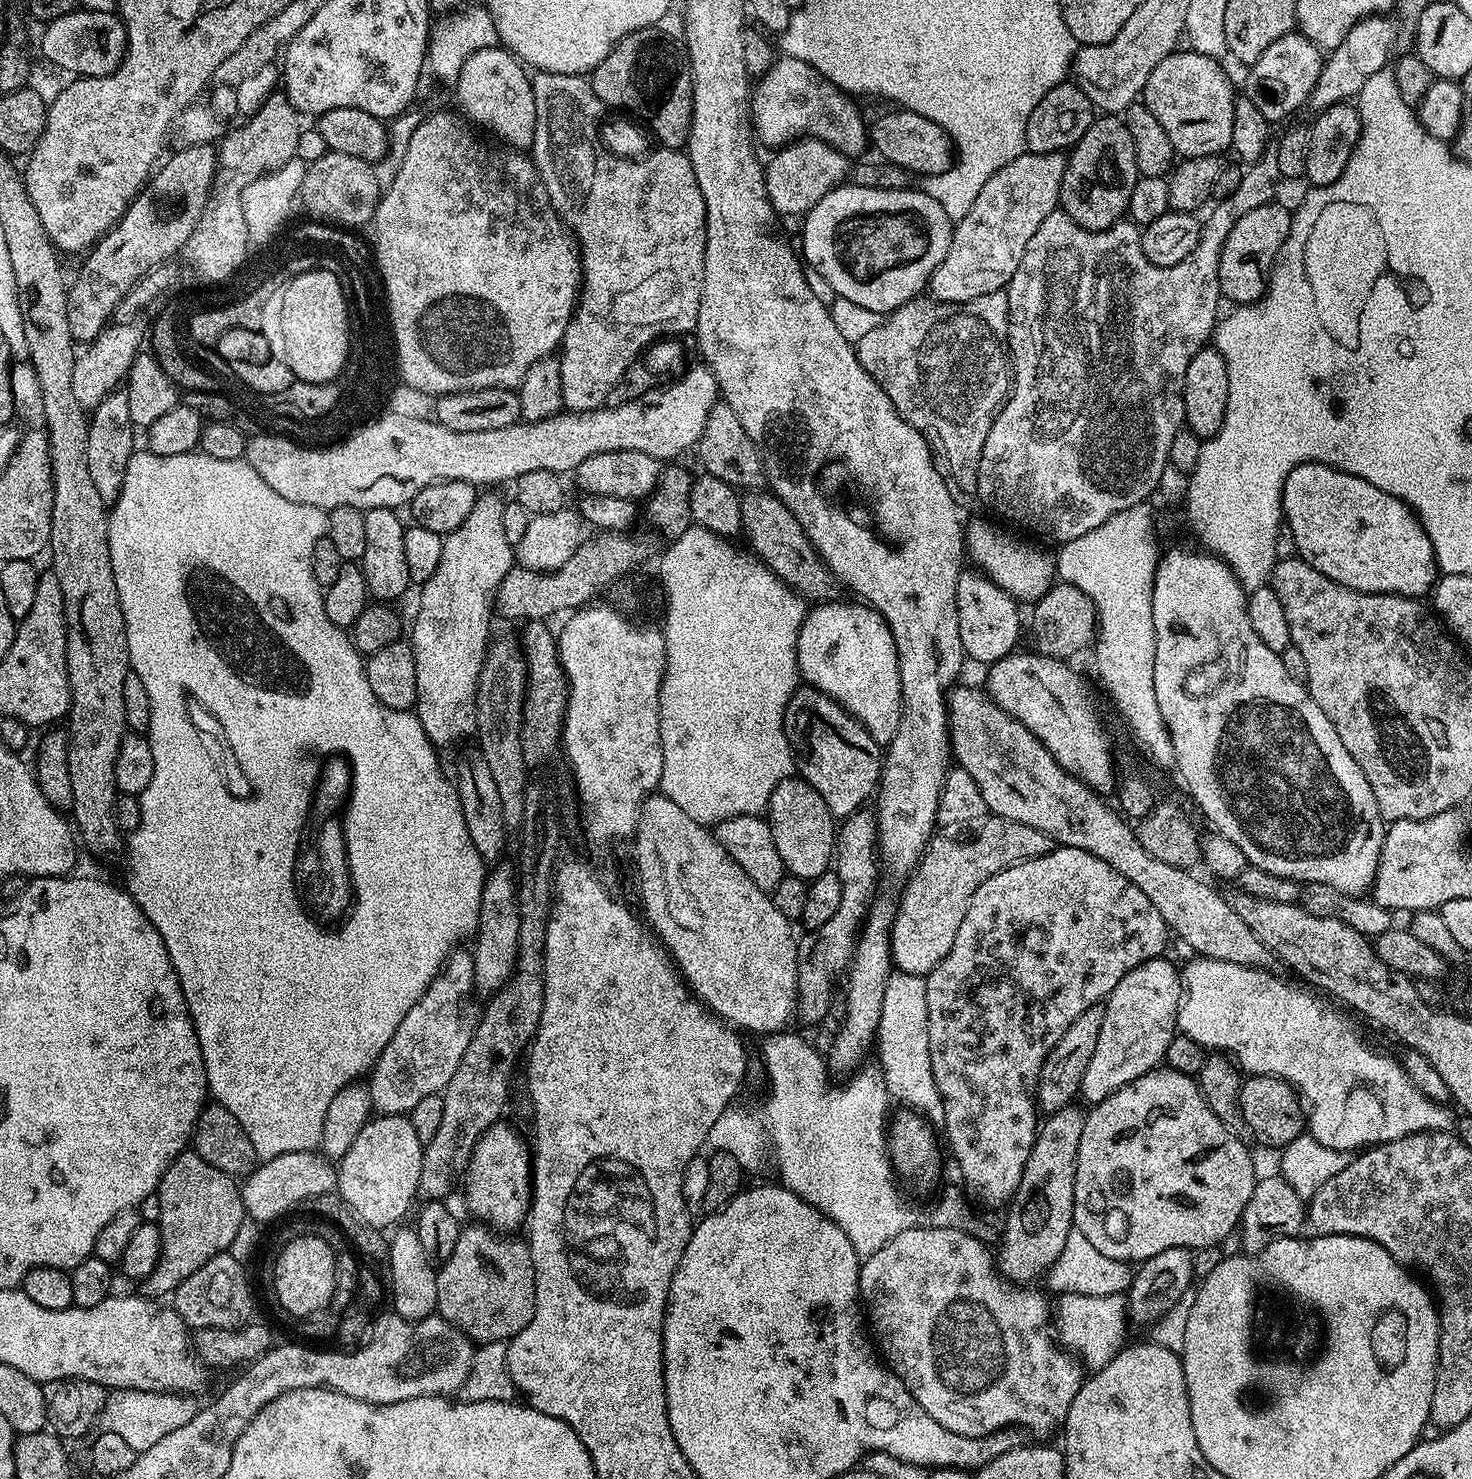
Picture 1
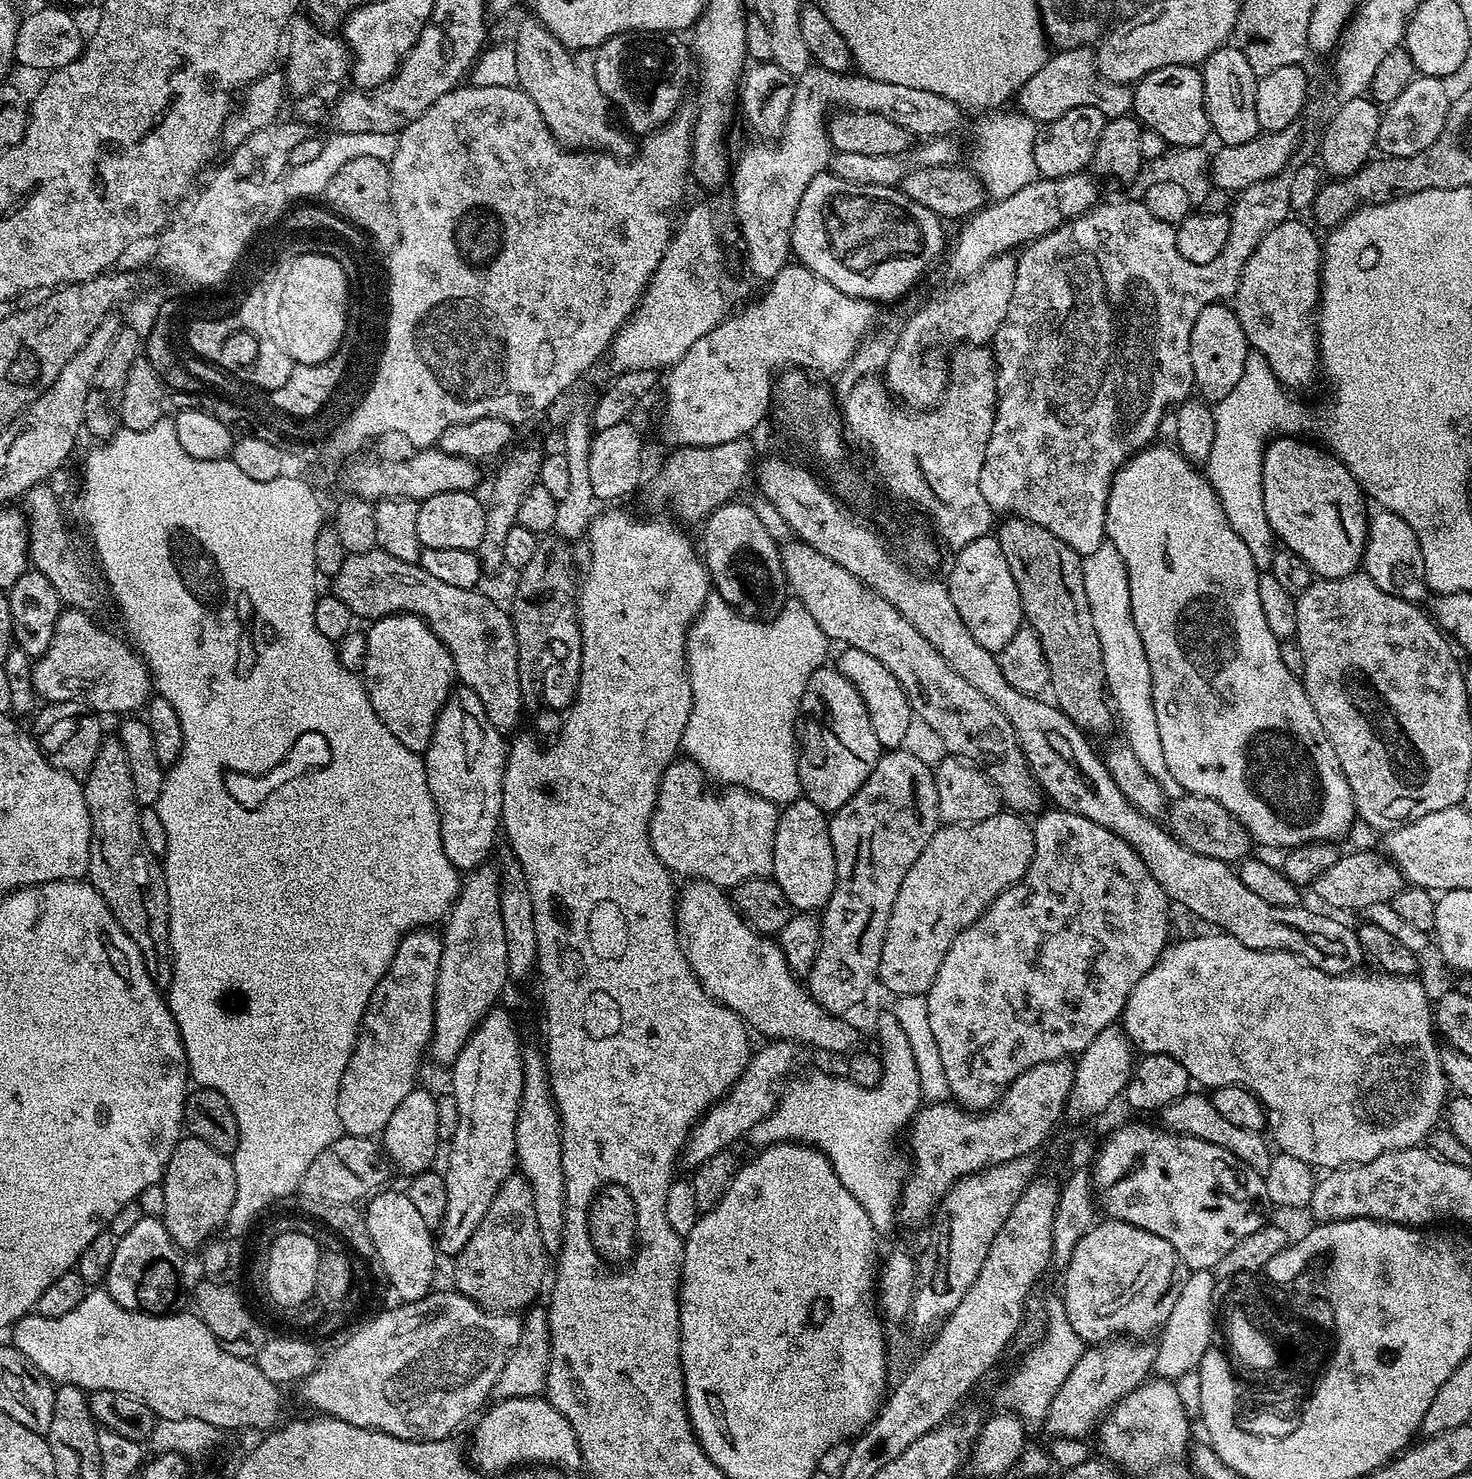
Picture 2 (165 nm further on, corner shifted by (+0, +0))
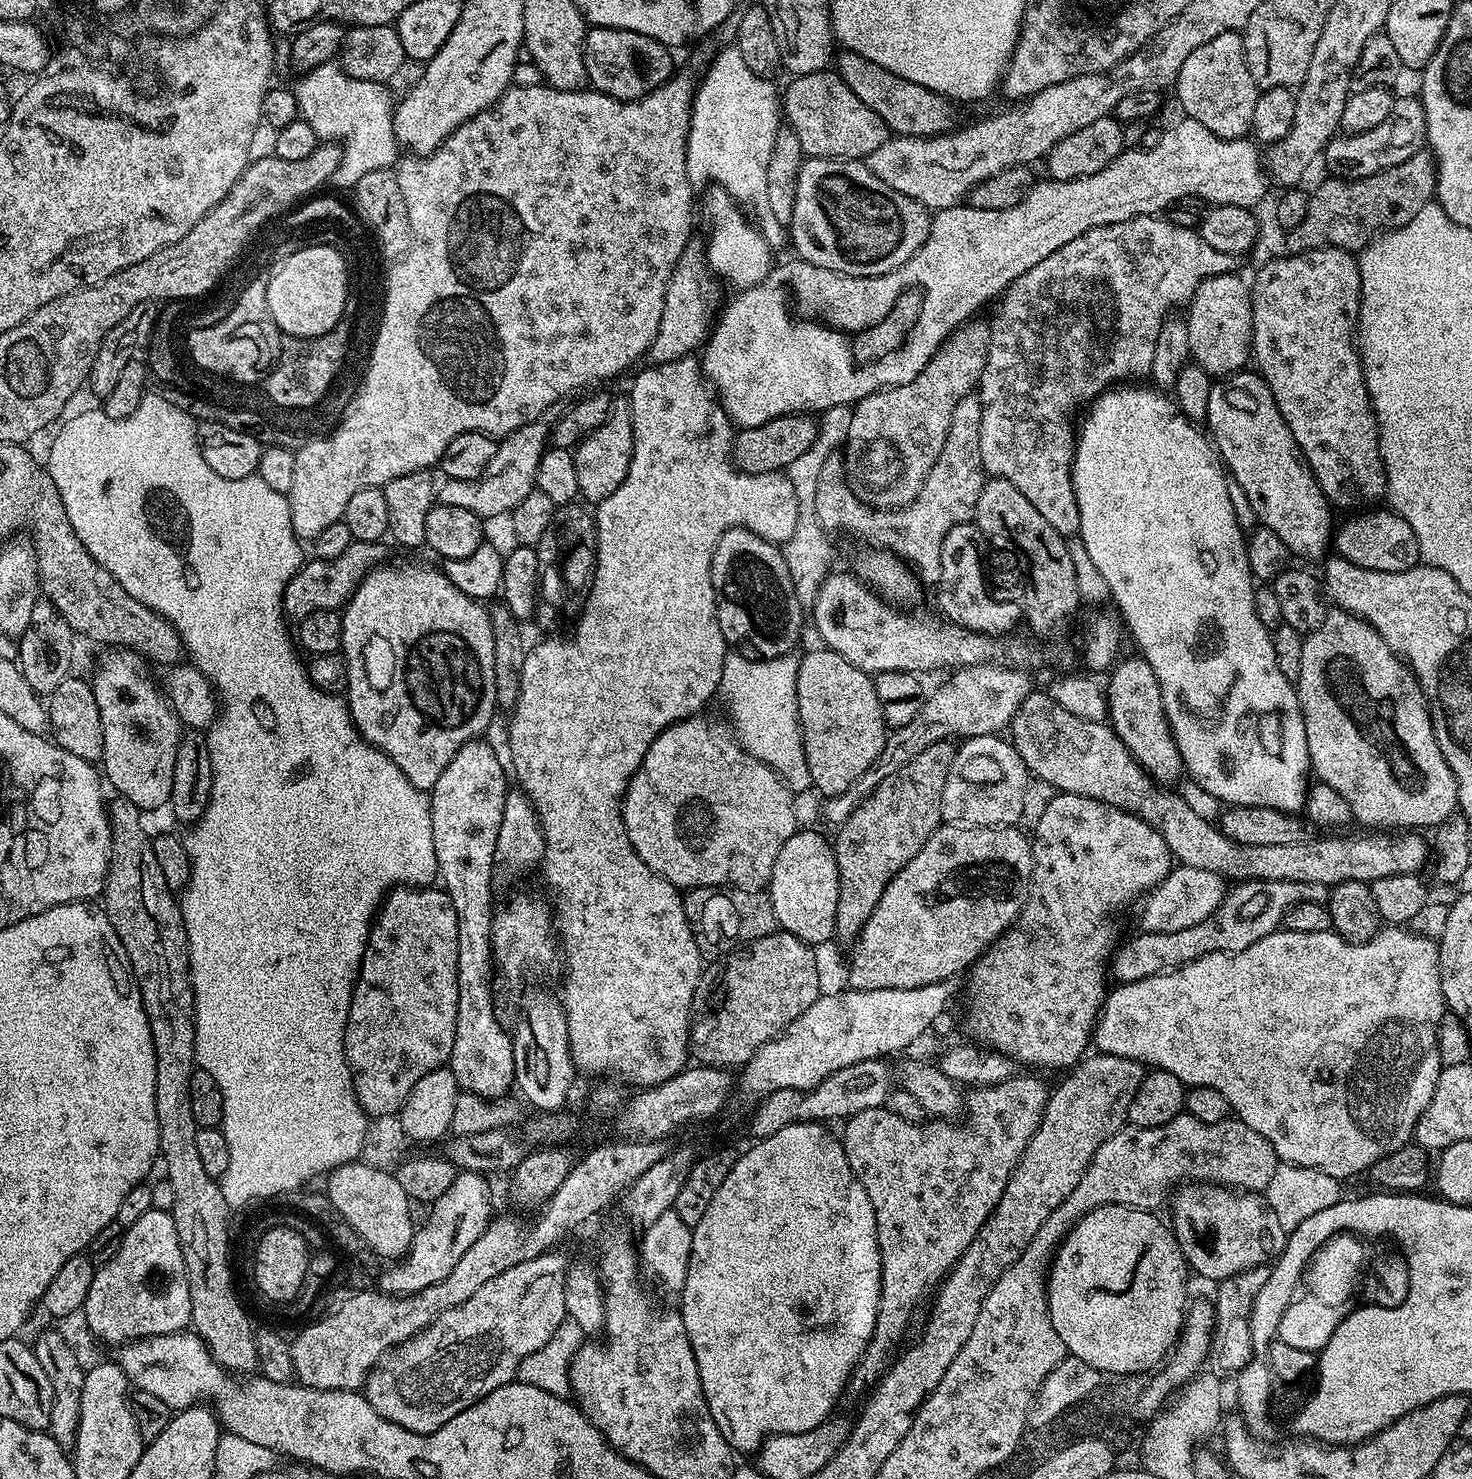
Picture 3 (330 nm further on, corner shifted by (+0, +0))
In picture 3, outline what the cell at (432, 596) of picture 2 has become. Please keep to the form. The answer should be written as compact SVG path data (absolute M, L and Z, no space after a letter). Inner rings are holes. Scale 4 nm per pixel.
M357 543L347 548L338 558L333 560L311 559L301 565L299 571L292 576L291 582L284 588L283 606L285 615L295 621L304 620L305 616L315 610L340 610L351 600L356 588L369 572L377 566L383 565L383 543Z

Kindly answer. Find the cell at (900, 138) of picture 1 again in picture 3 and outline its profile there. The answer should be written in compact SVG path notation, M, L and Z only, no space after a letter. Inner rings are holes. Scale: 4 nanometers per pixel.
M835 70L815 72L797 76L791 82L793 84L789 86L788 93L785 96L783 93L782 96L782 116L787 127L801 143L805 157L822 156L830 160L863 161L870 154L874 154L874 150L878 150L882 142L888 140L890 133L886 122L882 122L882 118L878 118L878 114L874 114L874 110L870 110L870 106L866 106L866 102L862 102L862 98L858 98L858 94L850 90L850 86L846 86L846 82L842 82L839 72Z

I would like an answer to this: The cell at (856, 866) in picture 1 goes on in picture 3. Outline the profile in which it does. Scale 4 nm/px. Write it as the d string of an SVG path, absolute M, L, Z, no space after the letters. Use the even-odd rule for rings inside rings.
M941 742L934 746L926 746L922 754L910 758L906 766L902 766L894 774L890 774L881 782L875 790L868 795L863 802L846 818L844 824L839 825L840 832L834 836L834 847L836 850L836 861L838 862L838 874L840 875L840 889L838 890L838 914L836 915L835 939L855 941L859 937L864 923L870 918L874 906L878 904L878 898L886 890L886 886L926 846L930 834L939 828L940 807L942 806L942 786L946 786L946 774L952 761L953 745L948 742Z

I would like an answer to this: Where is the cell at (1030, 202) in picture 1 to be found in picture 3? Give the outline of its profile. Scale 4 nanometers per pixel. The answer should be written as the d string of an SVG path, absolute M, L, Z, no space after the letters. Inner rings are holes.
M965 322L960 325L954 332L948 333L948 339L940 345L939 350L930 358L930 362L918 374L918 378L914 378L908 384L899 384L893 388L883 388L881 392L870 394L866 398L862 398L852 408L853 418L850 423L849 436L845 438L842 447L842 455L844 458L844 475L848 477L848 485L852 488L854 495L858 497L861 504L868 504L877 510L887 510L889 508L903 508L912 503L912 499L918 494L918 490L922 490L924 479L930 474L930 470L934 466L934 462L938 458L938 454L942 450L942 446L946 442L946 434L950 422L954 418L954 410L958 406L958 402L962 402L962 398L973 395L977 391L980 379L982 378L982 370L988 361L988 343L990 342L991 327L987 323L976 324L977 322Z

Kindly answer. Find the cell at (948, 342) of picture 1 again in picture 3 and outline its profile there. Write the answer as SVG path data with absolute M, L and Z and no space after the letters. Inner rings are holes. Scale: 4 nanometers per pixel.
M973 394L962 398L954 410L954 418L948 427L946 442L934 462L928 477L924 479L922 490L912 503L903 508L889 508L887 510L877 510L868 504L861 504L852 488L848 485L848 477L844 475L844 458L839 451L830 454L823 463L819 474L818 490L815 491L815 509L817 511L818 522L828 534L833 532L844 532L849 528L856 536L861 536L864 540L869 540L869 545L878 548L887 548L889 552L896 553L901 560L907 562L920 577L920 583L924 586L935 586L942 578L942 538L954 530L954 526L969 523L974 517L975 506L979 495L986 486L986 473L982 454L980 453L980 427L982 426L982 406L979 395Z

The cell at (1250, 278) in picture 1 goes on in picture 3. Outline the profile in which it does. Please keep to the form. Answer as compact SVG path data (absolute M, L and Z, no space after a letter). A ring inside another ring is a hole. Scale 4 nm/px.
M1310 248L1307 252L1295 254L1283 254L1277 260L1264 264L1256 272L1256 281L1251 281L1252 293L1252 350L1251 359L1256 360L1258 369L1265 382L1270 386L1274 394L1274 402L1290 430L1294 434L1294 442L1300 447L1300 453L1304 455L1304 461L1310 466L1318 486L1328 499L1329 504L1340 508L1356 508L1364 510L1369 506L1379 505L1385 499L1388 483L1384 473L1384 460L1380 456L1380 432L1376 429L1376 415L1372 409L1372 399L1368 396L1368 387L1364 381L1364 365L1361 353L1358 351L1354 333L1358 328L1360 319L1360 265L1353 253L1346 252L1342 248Z

